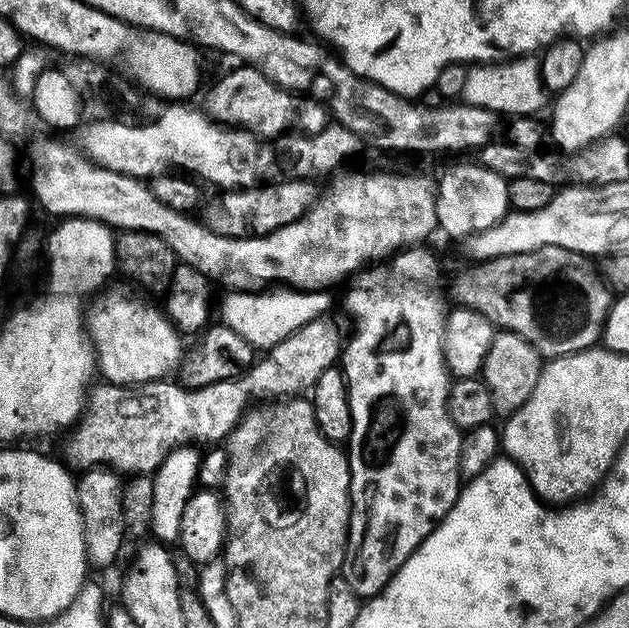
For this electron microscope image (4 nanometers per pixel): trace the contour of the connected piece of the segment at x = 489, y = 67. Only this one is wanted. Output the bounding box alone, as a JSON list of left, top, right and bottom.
[461,56,548,115]

